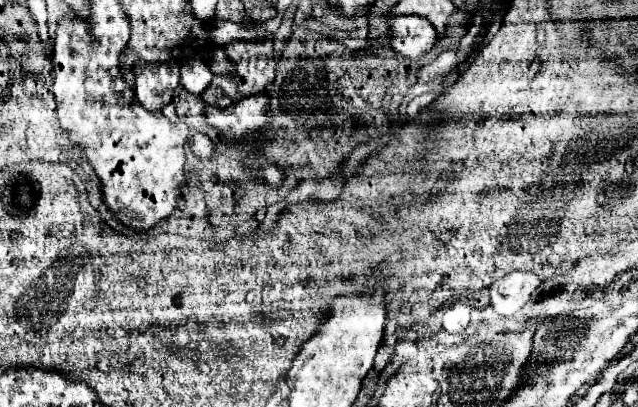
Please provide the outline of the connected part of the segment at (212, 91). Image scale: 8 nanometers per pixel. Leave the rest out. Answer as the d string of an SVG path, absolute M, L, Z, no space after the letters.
M268 38L268 40L262 40L262 42L232 42L232 44L222 46L222 48L234 60L236 76L214 76L212 84L202 94L204 102L226 108L234 102L240 102L246 96L266 92L266 88L274 82L274 74L276 74L276 60L274 60L274 52L272 52L272 40Z

